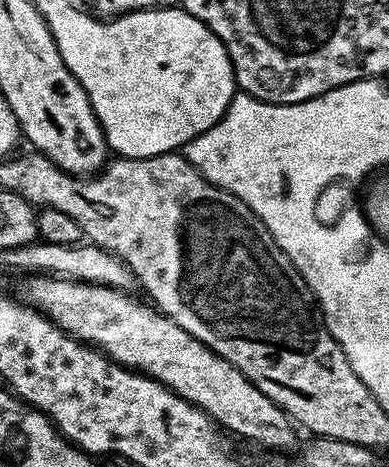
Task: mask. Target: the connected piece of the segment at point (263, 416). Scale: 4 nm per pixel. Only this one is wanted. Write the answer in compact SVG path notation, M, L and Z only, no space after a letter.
M30 275L23 281L26 282L22 285L21 296L25 304L33 305L38 312L43 313L49 321L55 321L71 337L93 345L111 361L124 365L127 369L144 373L153 381L168 386L177 397L183 397L197 409L203 409L227 434L235 438L247 437L248 440L255 441L266 449L293 447L295 426L286 416L286 412L276 407L276 403L272 403L272 399L268 399L268 395L257 389L240 370L232 367L232 363L228 363L204 343L188 335L188 331L184 331L184 327L177 325L171 317L162 316L157 308L149 304L141 305L136 298L129 297L131 295L129 292L112 289L109 285L89 285L86 281L65 281L62 277L49 275Z

